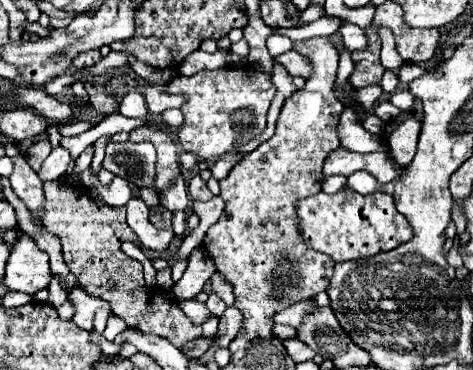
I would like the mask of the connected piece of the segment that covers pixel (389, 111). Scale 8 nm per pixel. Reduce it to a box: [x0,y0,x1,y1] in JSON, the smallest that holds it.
[373,101,401,123]

